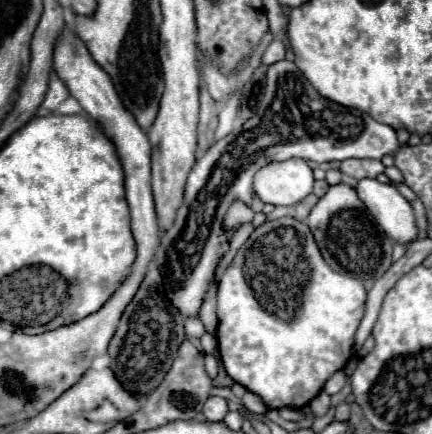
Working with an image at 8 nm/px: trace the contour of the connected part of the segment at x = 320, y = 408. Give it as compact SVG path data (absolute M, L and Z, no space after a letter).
M320 391L312 401L310 401L310 411L314 413L314 415L324 415L326 411L328 411L328 407L330 407L330 395L328 393L324 393L324 391Z

